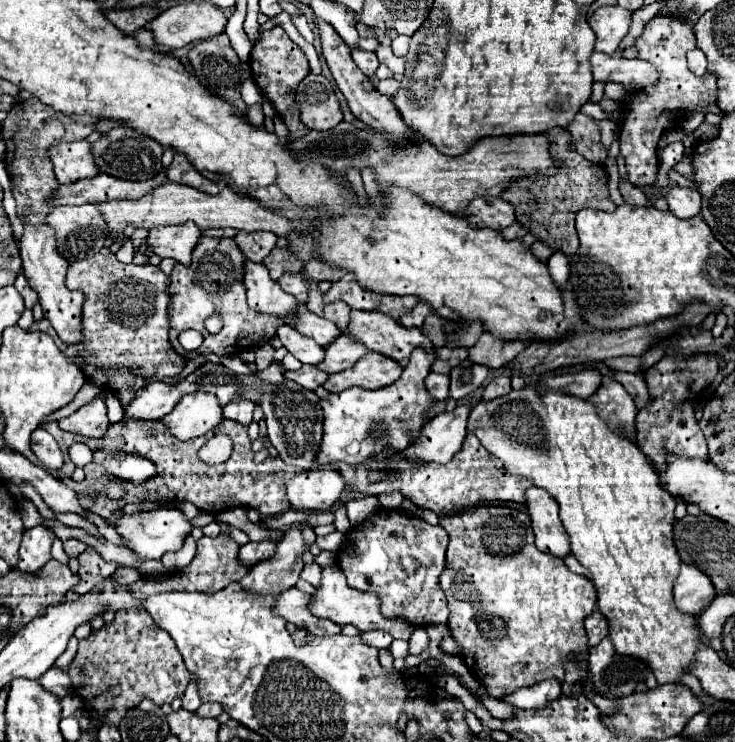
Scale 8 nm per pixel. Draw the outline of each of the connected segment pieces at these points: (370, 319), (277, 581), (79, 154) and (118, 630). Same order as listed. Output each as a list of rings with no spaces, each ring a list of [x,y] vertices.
[[[351,309],[351,319],[347,327],[349,335],[357,341],[363,341],[371,351],[383,353],[401,365],[409,361],[409,355],[415,347],[427,345],[431,349],[431,341],[423,337],[423,333],[417,327],[403,327],[393,317],[381,313],[381,311],[361,311]]]
[[[297,527],[287,529],[285,539],[277,543],[277,553],[255,565],[251,573],[239,579],[243,591],[253,595],[271,595],[295,587],[299,573],[303,569],[301,555],[305,551],[305,541]]]
[[[87,139],[59,143],[49,151],[55,175],[61,183],[75,183],[85,177],[99,175],[99,167],[91,153],[91,143]]]
[[[125,609],[117,611],[113,623],[103,625],[99,631],[91,631],[91,635],[83,641],[79,641],[79,651],[73,663],[65,669],[71,679],[75,693],[83,697],[85,709],[91,709],[91,717],[101,719],[103,723],[119,725],[123,713],[129,707],[135,707],[143,697],[149,697],[157,705],[171,703],[175,697],[183,697],[183,691],[189,683],[189,671],[183,663],[183,657],[179,649],[175,649],[175,643],[171,641],[169,633],[159,629],[145,609]]]

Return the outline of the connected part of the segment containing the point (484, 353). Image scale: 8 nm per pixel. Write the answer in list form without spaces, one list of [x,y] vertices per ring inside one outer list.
[[[485,331],[483,337],[479,337],[479,341],[469,349],[469,357],[475,363],[499,369],[511,363],[525,347],[529,347],[529,343],[531,341],[521,341],[521,339],[501,341],[493,333]]]

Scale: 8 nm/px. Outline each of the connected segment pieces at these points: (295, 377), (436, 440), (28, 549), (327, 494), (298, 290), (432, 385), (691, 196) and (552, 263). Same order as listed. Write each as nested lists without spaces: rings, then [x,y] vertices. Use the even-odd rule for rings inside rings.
[[[303,365],[297,371],[287,371],[285,377],[303,385],[305,389],[317,389],[319,385],[323,385],[327,381],[329,373],[325,373],[323,369],[317,369],[315,365]]]
[[[457,405],[455,411],[443,411],[435,415],[427,423],[427,429],[423,429],[423,441],[419,441],[415,449],[407,449],[407,453],[401,455],[415,457],[415,461],[451,461],[465,441],[469,409],[469,405]]]
[[[37,525],[37,527],[25,529],[17,567],[29,573],[41,569],[51,559],[51,543],[53,543],[53,533],[47,527]]]
[[[315,465],[287,481],[287,499],[299,511],[329,511],[343,491],[343,477],[331,465]]]
[[[285,273],[285,275],[281,275],[279,277],[279,281],[277,281],[279,285],[281,285],[281,289],[283,291],[287,291],[287,293],[291,293],[291,295],[295,295],[301,303],[305,303],[307,301],[307,281],[297,273],[297,275],[291,275],[291,273]]]
[[[429,373],[427,375],[427,391],[431,393],[431,397],[439,397],[439,401],[443,401],[449,395],[449,375]]]
[[[673,185],[667,189],[667,205],[669,205],[669,211],[681,219],[687,219],[687,217],[695,217],[699,215],[699,209],[701,209],[701,195],[697,189],[693,187],[681,187],[681,185]]]
[[[553,253],[551,259],[547,261],[547,267],[549,267],[549,275],[553,279],[553,283],[563,289],[565,283],[567,283],[567,277],[569,277],[569,263],[567,263],[567,257],[563,257],[563,253]]]

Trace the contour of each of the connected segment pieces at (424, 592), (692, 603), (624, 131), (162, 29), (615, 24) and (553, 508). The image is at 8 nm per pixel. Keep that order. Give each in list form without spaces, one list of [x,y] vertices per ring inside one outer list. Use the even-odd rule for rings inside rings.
[[[379,507],[345,533],[335,563],[343,569],[351,587],[379,595],[381,613],[385,617],[401,617],[415,627],[447,625],[449,607],[439,589],[447,543],[449,537],[441,525],[433,527],[421,517],[401,509]]]
[[[681,565],[681,573],[673,587],[673,599],[681,613],[699,615],[715,599],[715,595],[715,587],[707,581],[705,573],[699,573],[699,569],[691,565]]]
[[[657,13],[651,21],[645,23],[643,33],[635,41],[637,57],[649,61],[659,71],[659,81],[651,87],[645,87],[631,95],[631,101],[625,105],[625,117],[619,127],[619,145],[621,155],[625,157],[625,167],[629,173],[629,181],[635,187],[651,185],[657,179],[657,143],[663,133],[673,127],[673,123],[681,123],[687,117],[689,105],[715,105],[717,101],[717,75],[705,73],[701,77],[693,75],[687,69],[687,51],[697,47],[697,39],[693,33],[693,23],[679,19],[669,13]]]
[[[185,1],[185,3],[179,3],[179,5],[165,9],[157,19],[149,21],[147,27],[153,31],[157,45],[177,49],[187,43],[195,43],[195,41],[203,41],[203,39],[211,39],[211,37],[221,35],[227,27],[227,17],[221,7],[217,7],[209,1]]]
[[[605,5],[591,15],[589,25],[597,35],[595,49],[599,49],[601,53],[615,53],[623,37],[629,33],[631,11],[619,5]]]
[[[529,487],[525,491],[527,513],[535,531],[535,545],[543,553],[565,557],[569,553],[569,539],[559,519],[557,501],[541,487]]]

